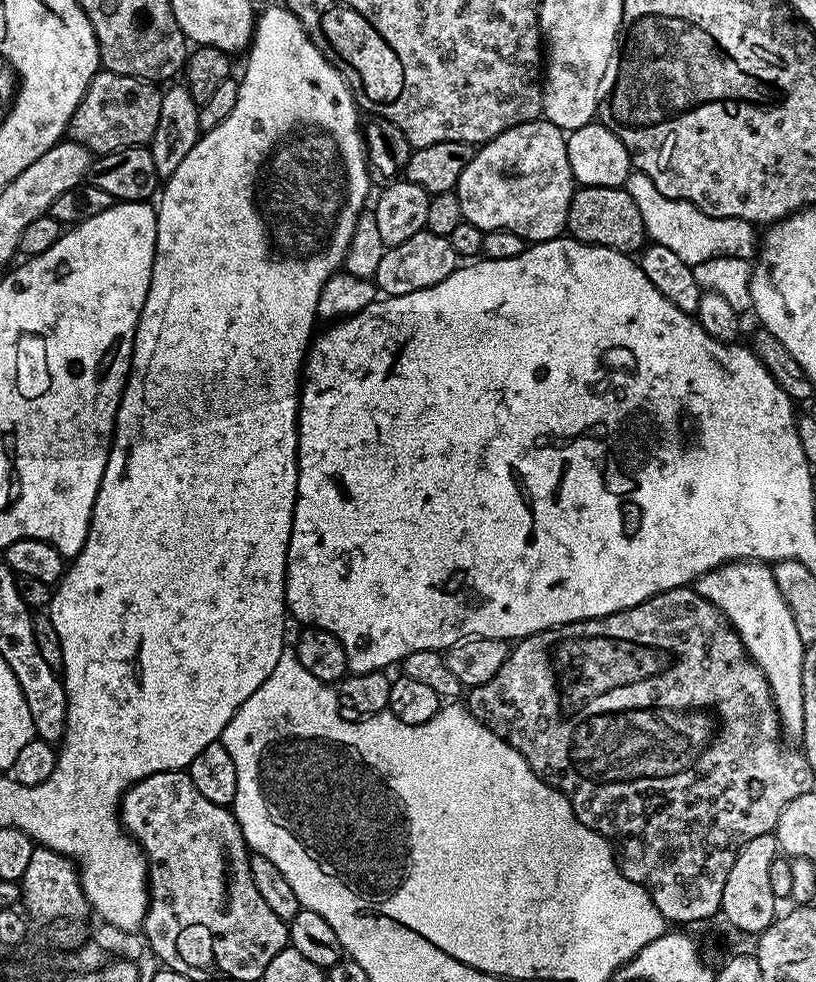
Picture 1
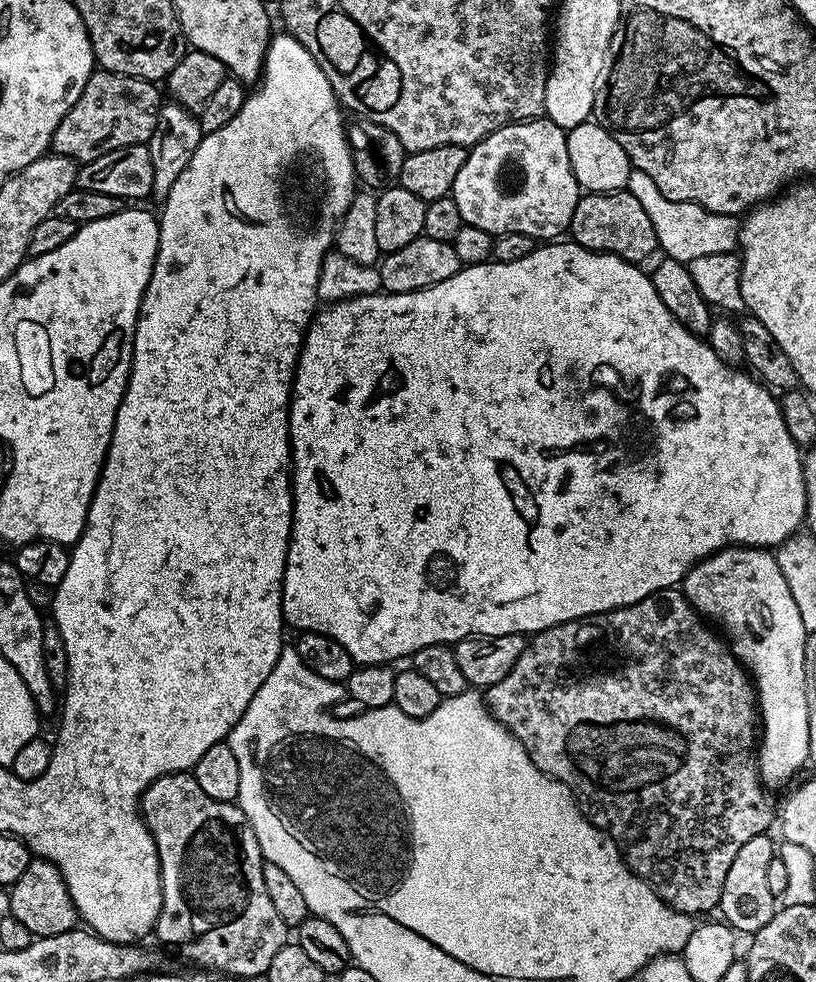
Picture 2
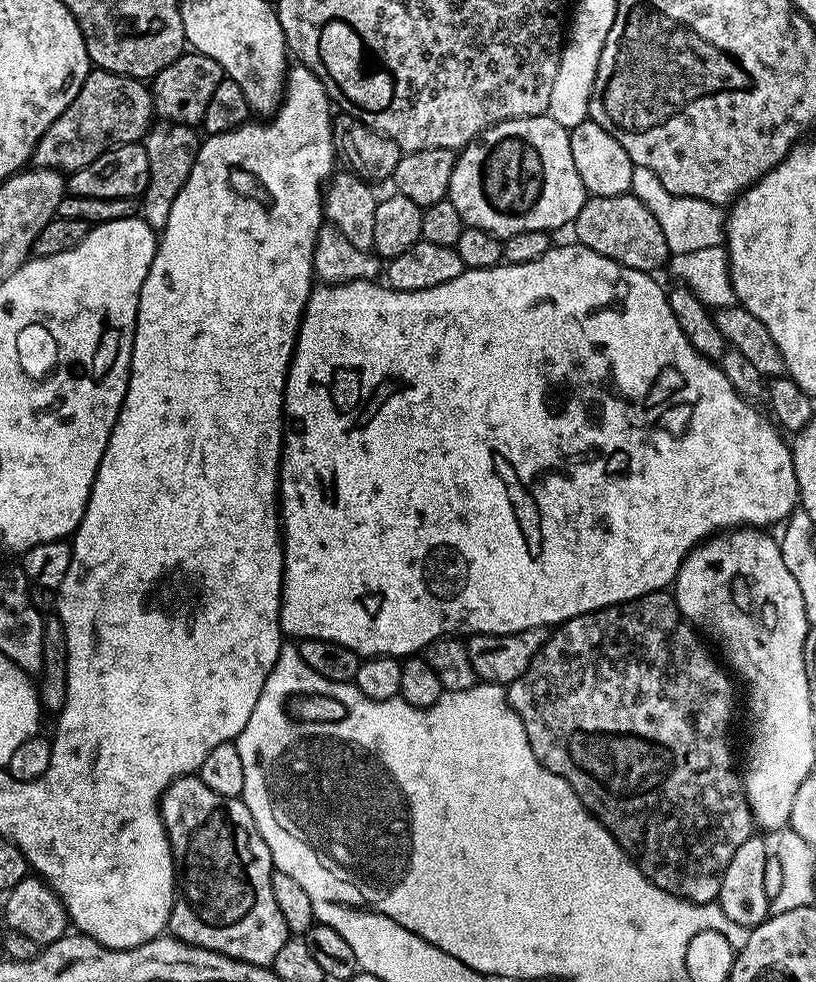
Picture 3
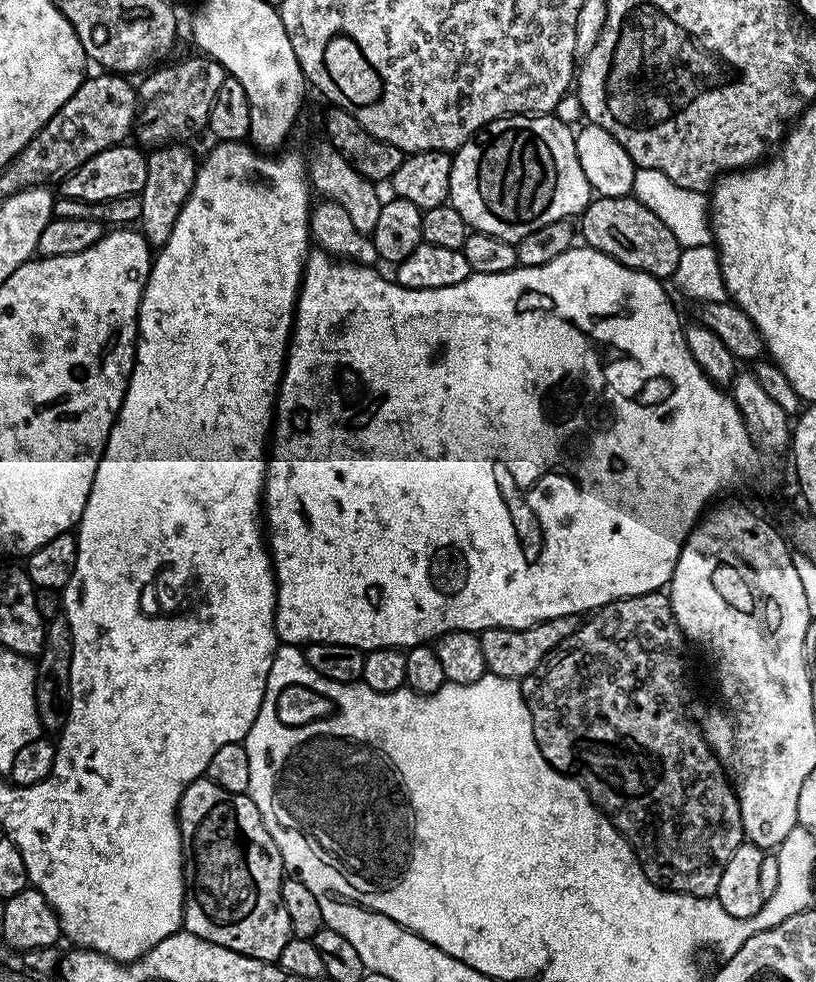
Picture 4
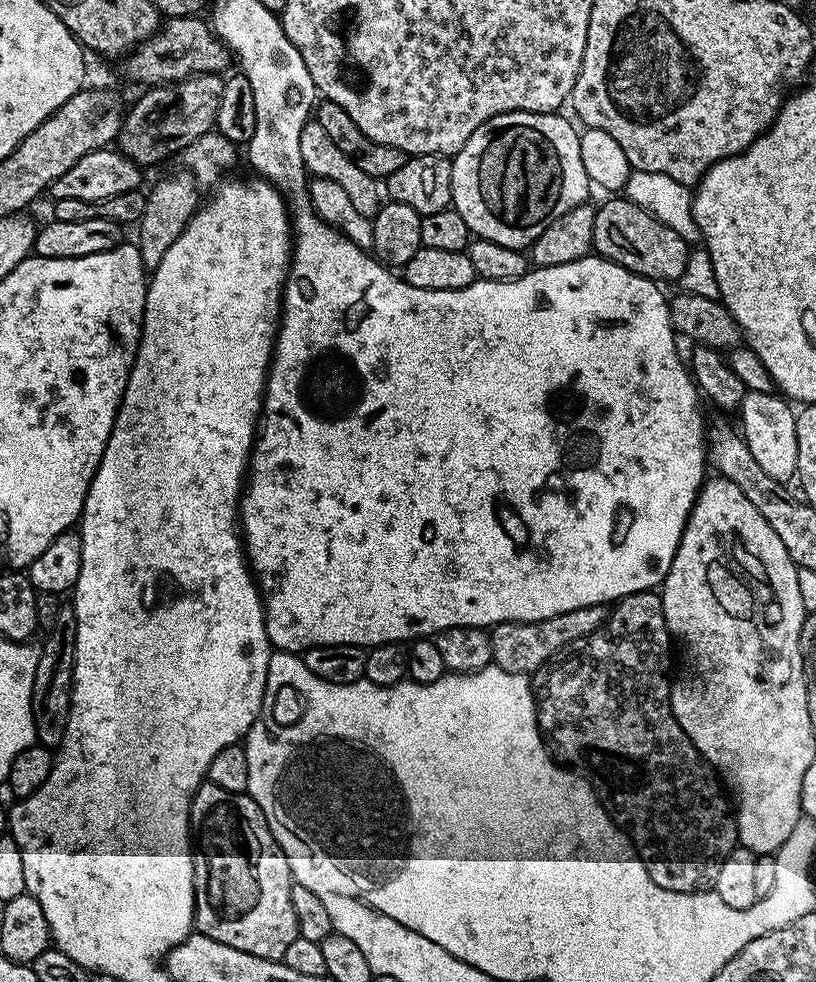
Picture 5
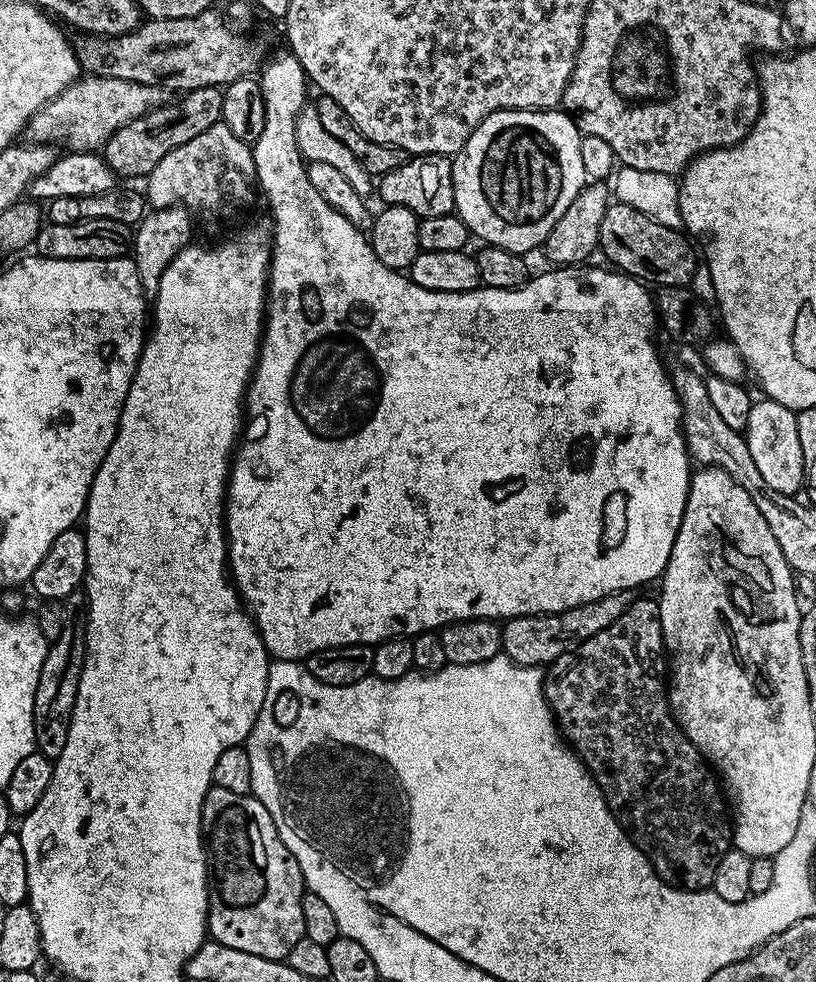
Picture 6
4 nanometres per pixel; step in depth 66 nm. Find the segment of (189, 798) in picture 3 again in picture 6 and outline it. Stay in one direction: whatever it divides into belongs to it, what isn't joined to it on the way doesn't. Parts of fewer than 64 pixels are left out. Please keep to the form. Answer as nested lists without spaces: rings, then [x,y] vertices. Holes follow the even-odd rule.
[[[213,786],[206,794],[200,811],[200,823],[205,829],[212,828],[212,833],[206,836],[206,859],[210,869],[208,874],[208,936],[222,946],[230,946],[230,950],[246,950],[246,954],[258,954],[258,958],[270,958],[271,960],[284,960],[294,950],[298,941],[305,939],[304,919],[302,918],[302,898],[305,894],[304,875],[298,866],[298,862],[286,850],[278,830],[274,826],[274,818],[270,818],[270,810],[262,806],[256,797],[249,794],[230,794],[230,790],[222,790]]]

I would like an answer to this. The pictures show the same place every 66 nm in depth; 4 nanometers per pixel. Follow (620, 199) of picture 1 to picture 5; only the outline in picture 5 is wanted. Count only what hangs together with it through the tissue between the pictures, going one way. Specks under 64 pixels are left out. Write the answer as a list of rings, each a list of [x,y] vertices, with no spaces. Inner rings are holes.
[[[608,198],[604,205],[596,208],[593,249],[605,260],[613,260],[618,266],[648,280],[679,281],[690,253],[689,241],[674,234],[670,226],[658,222],[658,218],[639,208],[633,200],[616,199],[620,198]]]

